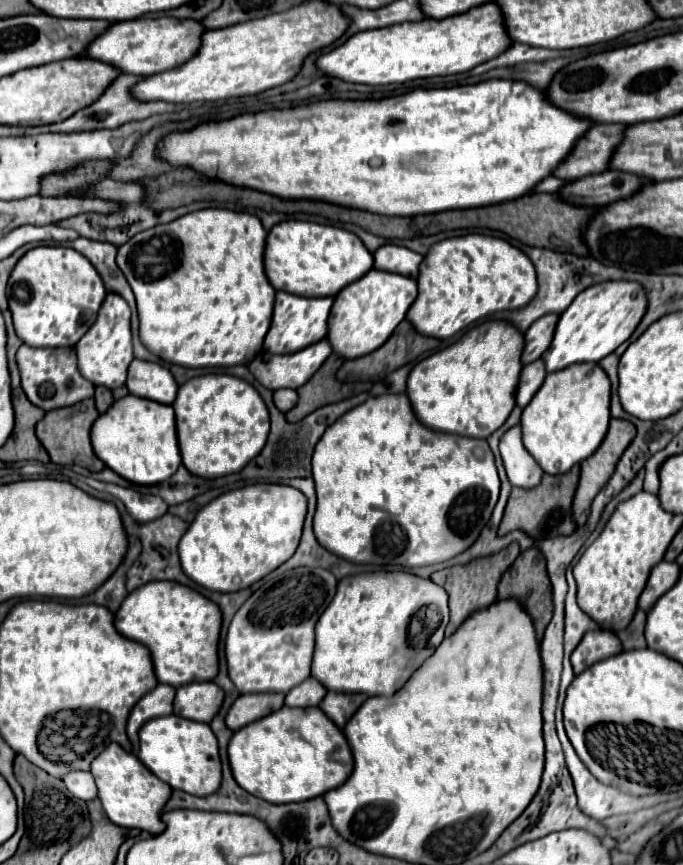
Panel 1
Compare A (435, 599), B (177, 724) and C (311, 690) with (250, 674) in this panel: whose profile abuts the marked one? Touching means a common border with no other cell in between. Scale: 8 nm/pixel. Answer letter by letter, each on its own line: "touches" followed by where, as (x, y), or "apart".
A: touches (315, 626)
B: apart
C: touches (297, 684)

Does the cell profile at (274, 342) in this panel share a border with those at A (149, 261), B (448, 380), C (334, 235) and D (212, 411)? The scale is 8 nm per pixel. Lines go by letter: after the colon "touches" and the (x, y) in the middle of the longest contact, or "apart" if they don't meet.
A: touches (270, 320)
B: apart
C: touches (304, 295)
D: apart

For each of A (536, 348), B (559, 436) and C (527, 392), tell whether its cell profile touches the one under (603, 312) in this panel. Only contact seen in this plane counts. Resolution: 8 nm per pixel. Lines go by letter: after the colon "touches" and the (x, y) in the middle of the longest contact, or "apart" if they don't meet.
A: touches (552, 337)
B: touches (573, 363)
C: touches (544, 364)

